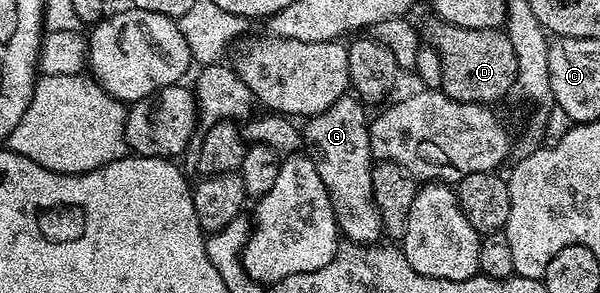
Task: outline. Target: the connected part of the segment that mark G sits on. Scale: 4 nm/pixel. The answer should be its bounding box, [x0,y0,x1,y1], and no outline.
[303,93,382,245]

